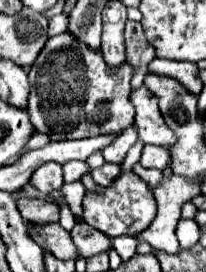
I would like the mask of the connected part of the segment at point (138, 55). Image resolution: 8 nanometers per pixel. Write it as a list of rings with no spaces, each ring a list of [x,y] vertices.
[[[127,22],[125,26],[125,46],[127,46],[127,62],[135,66],[135,74],[131,80],[131,88],[139,88],[147,74],[147,64],[155,58],[155,50],[149,46],[143,28],[139,22]]]

